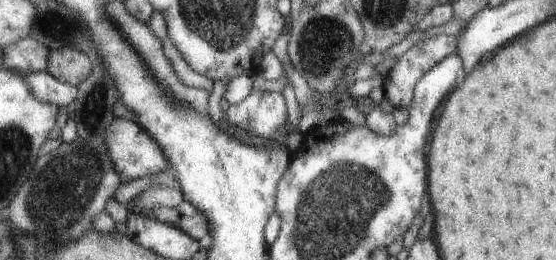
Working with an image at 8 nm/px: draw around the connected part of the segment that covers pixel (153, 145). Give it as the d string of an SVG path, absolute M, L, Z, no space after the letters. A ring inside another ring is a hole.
M116 117L104 133L105 145L111 153L111 161L115 169L121 175L125 175L125 179L139 179L139 177L157 175L157 173L171 169L169 155L165 155L165 147L161 147L155 135L149 135L149 131L145 131L145 127L141 127L140 124Z

